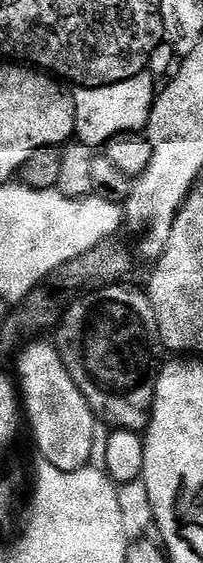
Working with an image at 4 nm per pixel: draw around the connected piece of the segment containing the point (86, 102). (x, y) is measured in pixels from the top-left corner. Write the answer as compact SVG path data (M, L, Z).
M143 73L107 87L77 88L72 95L77 142L91 149L98 149L127 133L141 132L154 109L156 86L153 82L155 80L149 74Z

